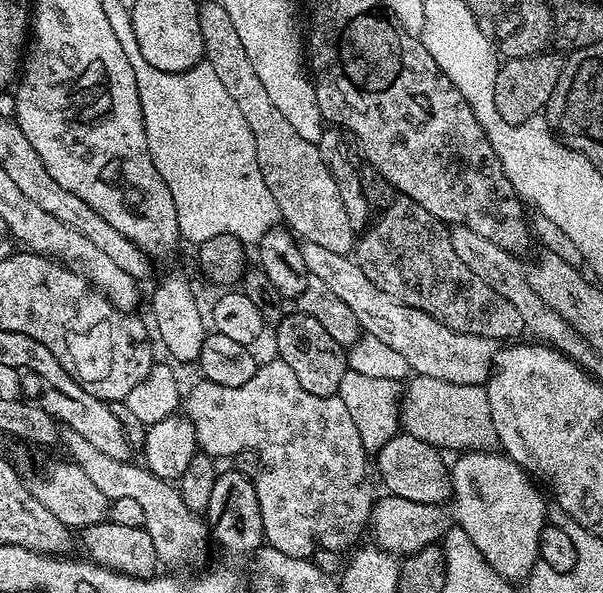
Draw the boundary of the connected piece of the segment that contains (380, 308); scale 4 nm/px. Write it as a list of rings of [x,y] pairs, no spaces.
[[[309,243],[302,245],[302,251],[308,273],[314,279],[325,282],[325,286],[329,286],[329,290],[333,290],[333,294],[337,294],[337,298],[341,298],[341,302],[345,302],[345,306],[349,306],[349,310],[353,314],[357,314],[360,329],[366,335],[379,338],[390,349],[397,350],[406,359],[410,371],[414,375],[428,375],[430,378],[441,378],[446,382],[459,384],[486,385],[495,366],[495,355],[500,349],[500,345],[496,341],[473,334],[461,334],[457,330],[449,330],[449,326],[437,322],[437,318],[433,318],[413,306],[405,306],[405,302],[397,302],[397,298],[385,294],[385,290],[381,290],[381,286],[369,282],[369,278],[365,278],[365,270],[361,270],[361,266],[356,264],[351,256],[333,254],[333,250],[324,250],[322,246]]]

